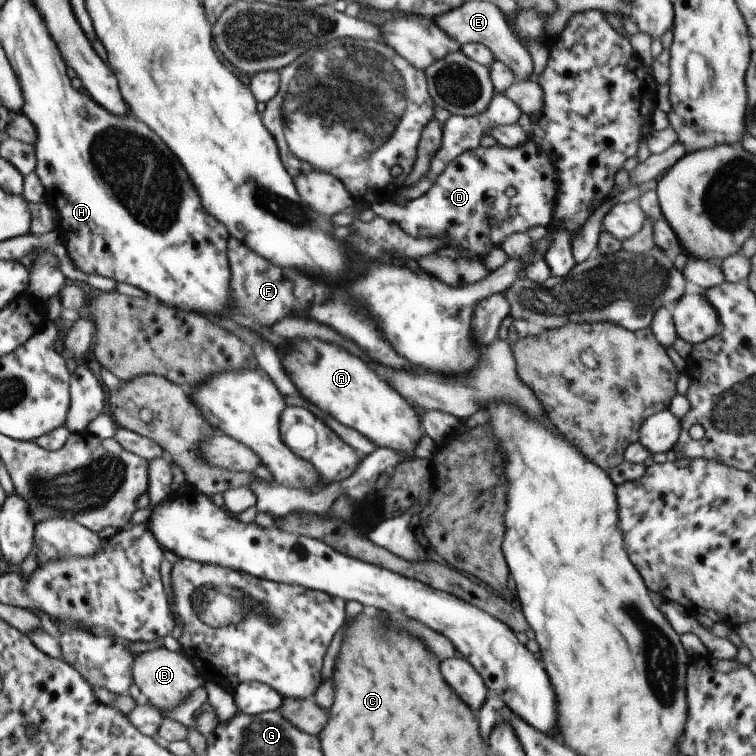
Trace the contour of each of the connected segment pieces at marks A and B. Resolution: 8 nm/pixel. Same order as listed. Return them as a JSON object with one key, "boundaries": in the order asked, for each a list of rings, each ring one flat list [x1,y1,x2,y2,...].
{"boundaries":[[[320,340,296,342,281,363,294,384,296,394,300,390,298,395,304,400,318,406,340,424,366,436,371,447,400,450,407,458,414,455,414,450,423,436,420,430,421,418,418,418,412,406,396,389,376,374,370,364,362,362,360,358,352,356,352,352,340,346,328,342,324,344]],[[164,645,145,651,135,657,132,664,133,682,141,690,142,700,147,701,159,711,174,710,186,700,192,692,205,683,198,670,182,652,173,652]]]}

